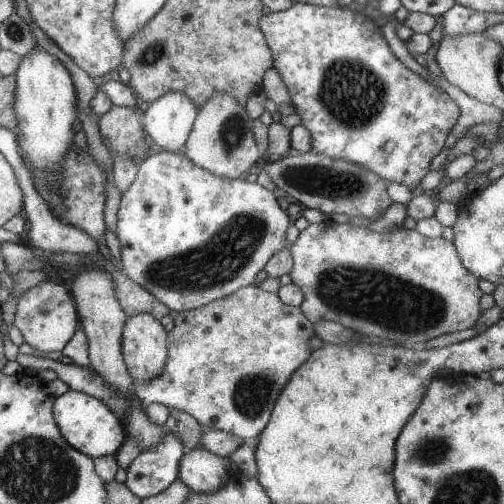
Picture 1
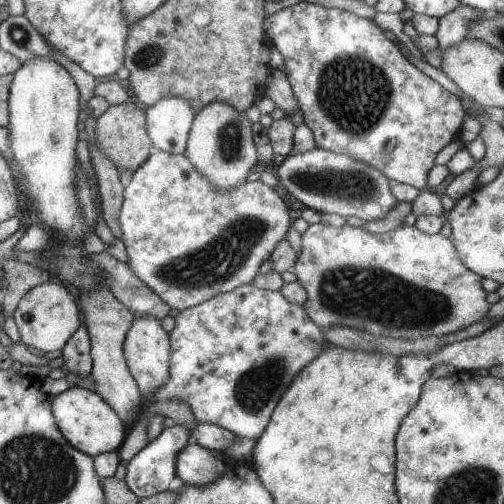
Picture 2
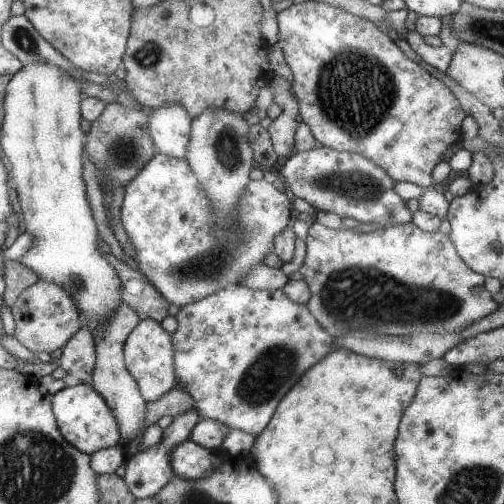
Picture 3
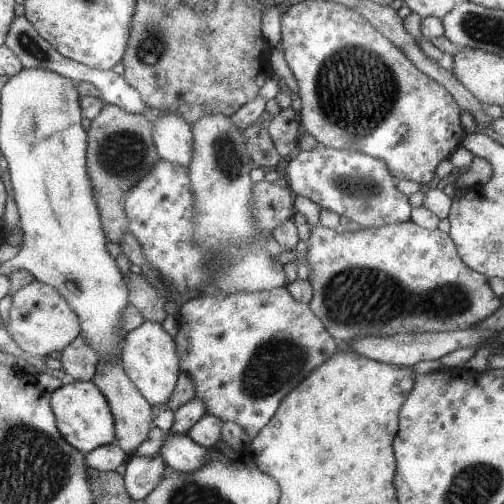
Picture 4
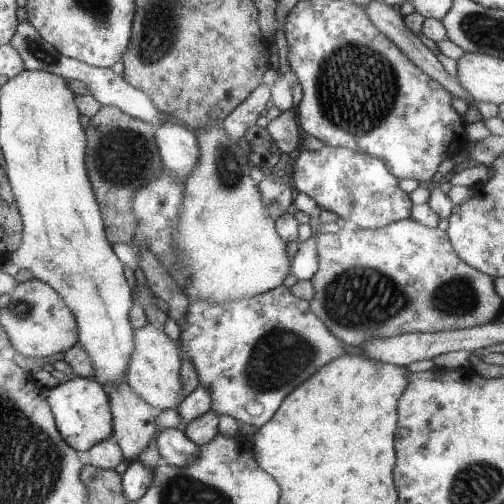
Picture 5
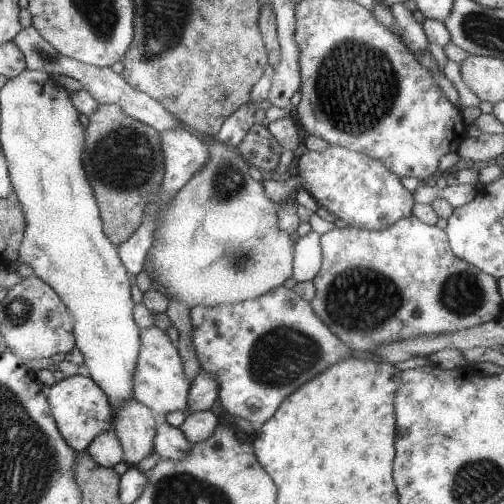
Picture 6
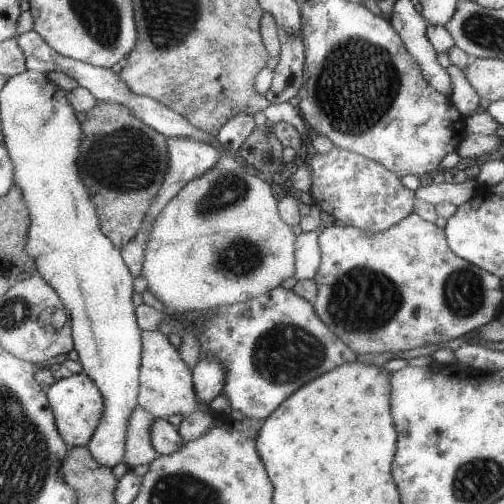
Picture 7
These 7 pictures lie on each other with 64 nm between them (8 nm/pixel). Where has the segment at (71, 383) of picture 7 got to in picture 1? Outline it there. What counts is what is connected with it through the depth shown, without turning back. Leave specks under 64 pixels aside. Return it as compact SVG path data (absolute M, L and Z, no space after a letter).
M67 390L53 400L53 420L57 424L57 430L61 432L61 438L73 450L81 452L83 456L89 456L91 460L99 456L115 456L119 446L127 438L121 420L107 408L107 404L75 390Z

